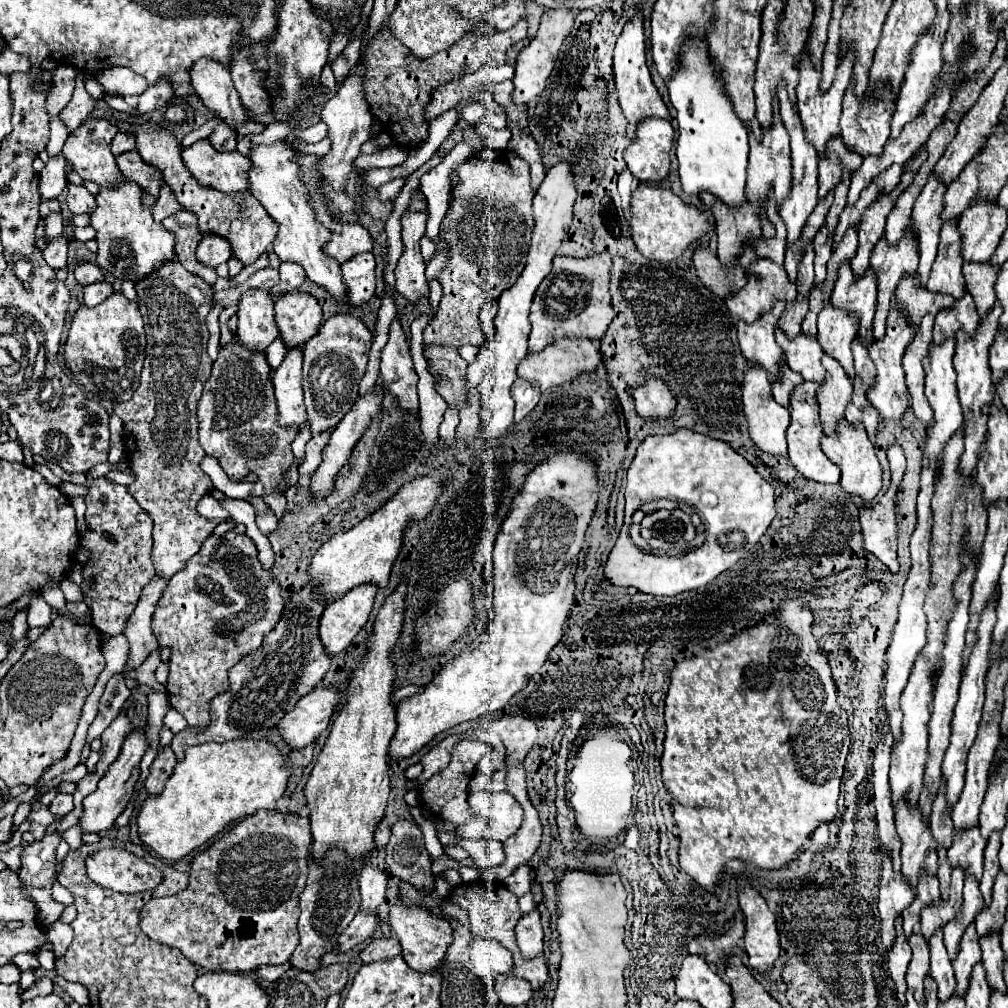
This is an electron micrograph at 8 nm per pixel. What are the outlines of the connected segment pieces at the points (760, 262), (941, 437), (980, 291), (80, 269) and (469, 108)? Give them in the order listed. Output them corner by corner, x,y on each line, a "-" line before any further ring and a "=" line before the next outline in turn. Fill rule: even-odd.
756,259
756,261
752,261
752,265
748,269
748,283
746,283
746,287
742,287
738,293
730,293
726,297
726,307
732,313
732,321
734,323
738,323
738,321
752,323
764,311
768,311
774,305
774,301
784,299
786,303
790,303
794,297
796,297
796,283
792,283
788,279
788,273
784,269
784,265
776,265
770,259
=
946,339
940,345
932,343
928,347
928,355
924,359
924,371
926,371
926,399
934,411
934,423
926,429
926,447
924,453
930,459
932,471
936,471
938,465
938,457
944,449
944,445
950,441
950,435
954,435
954,431
962,425
962,407
958,401
958,389
956,389
956,371
952,365
952,357
954,357
954,339
=
968,261
962,267
964,271
964,279
966,279
966,289
970,291
970,295
976,301
978,313
986,315
986,311
990,311
990,307
996,301
996,293
994,293
994,283
998,279
998,271
1000,265
996,263
976,263
976,261
=
82,261
82,263
76,263
74,267
74,277
80,285
90,285
90,283
98,283
104,279
104,273
98,265
90,263
90,261
=
471,103
462,109
462,119
466,119
468,123
478,125
479,120
484,120
484,113
486,113
486,109
482,107
482,103
-
474,117
478,117
477,121
474,121

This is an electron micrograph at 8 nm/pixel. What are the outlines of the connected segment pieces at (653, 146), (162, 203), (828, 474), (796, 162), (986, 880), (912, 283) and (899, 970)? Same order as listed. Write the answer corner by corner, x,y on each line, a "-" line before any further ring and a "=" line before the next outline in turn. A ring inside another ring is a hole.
644,119
638,123
636,139
624,151
630,173
642,183
660,183
670,169
674,129
668,119
=
162,181
160,195
158,195
156,205
154,205
154,209
152,209
154,221
156,221
156,223
160,223
162,219
170,217
172,213
176,213
176,211
180,211
180,209
182,209
182,205
174,199
174,193
172,193
172,191
170,191
170,187
166,187
166,183
=
802,383
792,389
790,395
790,413
792,423
788,427
788,457
792,465
806,477
814,479
818,483
838,483
840,481
840,469
822,453
820,449
820,437
822,437
822,423
818,415
818,401
816,401
816,383
=
784,83
778,85
778,99
780,99
780,117
784,121
788,135
790,135
790,147
792,147
792,189
790,189
788,197
780,203
780,217
786,223
788,245
790,245
790,243
794,243
794,239
798,239
808,215
812,213
812,209
818,203
818,153
812,147
812,143
806,139
802,121
798,117
796,107
790,103
790,97
788,97
=
994,833
994,835
990,835
988,847
986,847
986,851
984,851
984,875
982,875
982,881
980,881
980,891
982,891
982,895
984,895
986,905
990,905
994,877
996,877
998,871
1000,871
998,849
1000,849
1000,833
=
904,275
896,289
898,305
908,313
914,327
918,327
918,319
922,319
930,311
940,311
942,307
952,307
954,301
944,301
942,297
934,295
926,287
920,285
916,275
=
900,919
896,923
896,941
894,945
890,947
890,953
888,953
888,967
890,967
890,975
898,987
898,999
904,999
904,993
906,993
906,969
908,969
908,963
910,963
910,945
908,945
908,939
904,937
904,931
900,927

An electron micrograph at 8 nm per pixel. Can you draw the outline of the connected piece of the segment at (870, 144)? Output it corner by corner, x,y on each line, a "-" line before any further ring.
854,79
850,83
850,87
846,89
844,93
844,103
842,103
842,117
840,117
840,129
842,129
842,139
844,143
856,151
856,153
862,153
862,155
880,155
884,143
888,141
890,137
890,121
892,121
892,115
896,111
896,99
898,95
892,95
888,93
888,89
878,89
878,95
882,97
876,97
870,99
870,95
854,95

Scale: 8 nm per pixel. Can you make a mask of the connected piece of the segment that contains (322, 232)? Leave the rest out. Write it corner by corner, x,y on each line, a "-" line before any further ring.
276,141
274,145
252,145
252,169
250,169
250,187
252,195
262,203
262,207
274,217
280,231
274,239
274,253
280,261
296,261
304,267
306,277
320,285
338,305
352,307
348,301
348,289
342,279
340,263
334,263
328,255
324,255
322,247
330,241
330,231
326,227
318,227
314,223
314,211
310,211
310,203
306,203
306,187
302,187
302,181
298,179
298,165
292,163
294,151
286,147
282,141

